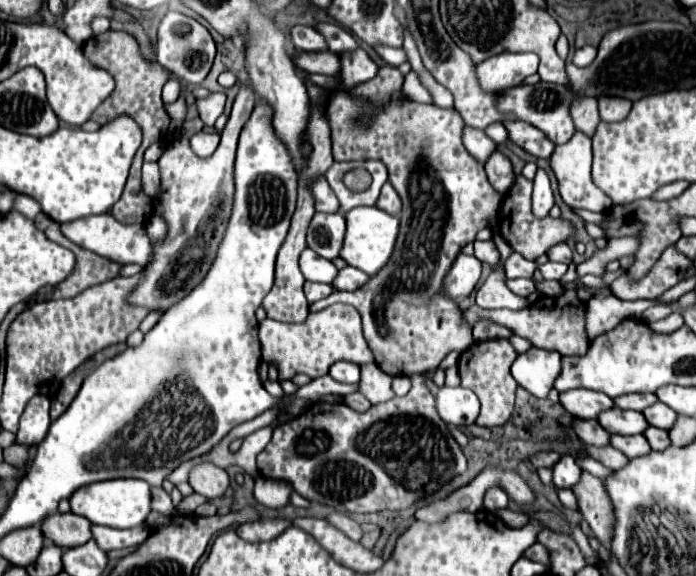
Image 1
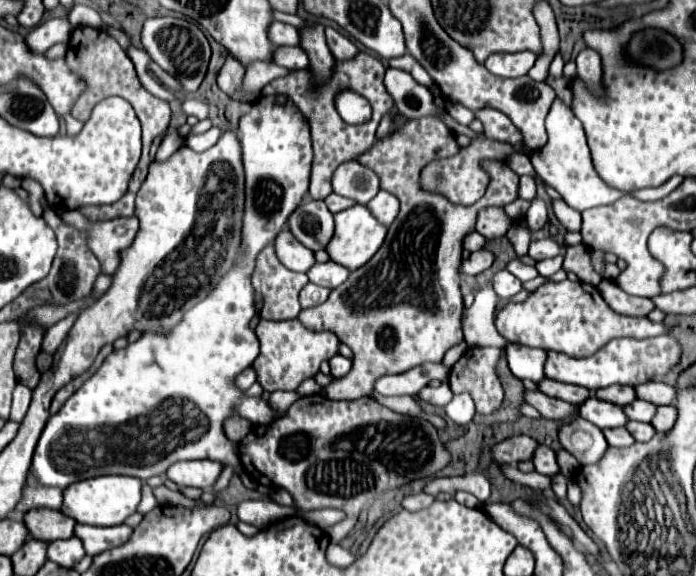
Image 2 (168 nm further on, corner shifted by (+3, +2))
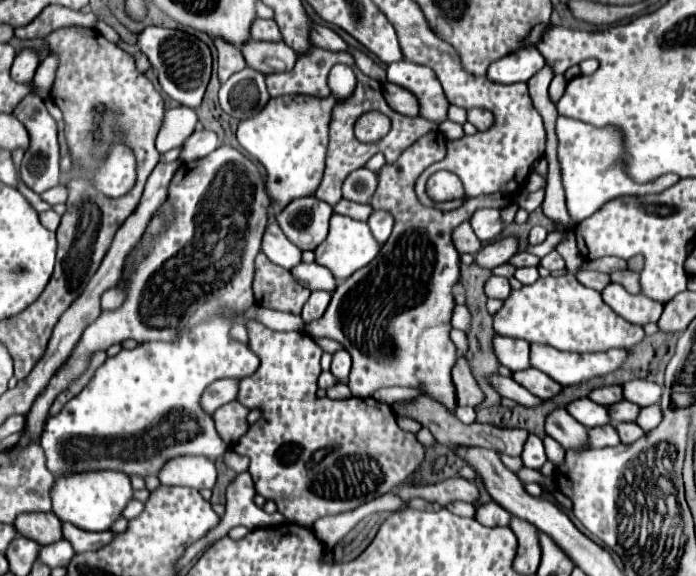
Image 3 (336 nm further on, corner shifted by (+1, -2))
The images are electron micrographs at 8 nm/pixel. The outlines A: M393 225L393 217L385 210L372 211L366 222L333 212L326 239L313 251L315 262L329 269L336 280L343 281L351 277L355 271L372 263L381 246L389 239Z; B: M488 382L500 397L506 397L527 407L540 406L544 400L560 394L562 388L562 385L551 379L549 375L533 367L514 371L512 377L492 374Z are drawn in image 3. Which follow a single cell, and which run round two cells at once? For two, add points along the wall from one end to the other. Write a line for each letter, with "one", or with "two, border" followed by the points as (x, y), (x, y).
A: two, border (366, 222), (370, 233), (380, 246)
B: two, border (511, 378), (519, 382), (542, 401)

